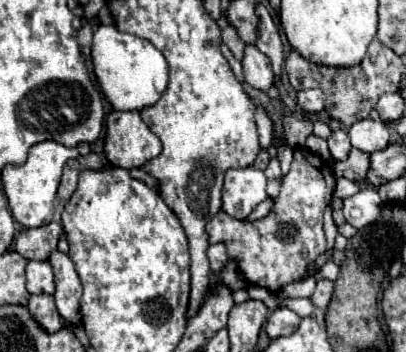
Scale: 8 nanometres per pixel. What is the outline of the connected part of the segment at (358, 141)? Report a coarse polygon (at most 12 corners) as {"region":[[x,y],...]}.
{"region":[[356,121],[348,129],[352,147],[374,153],[390,143],[382,121]]}

